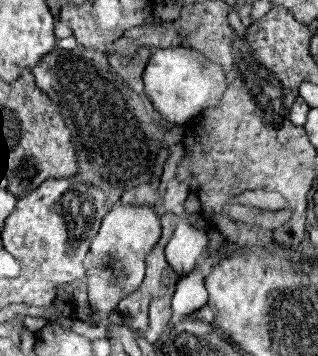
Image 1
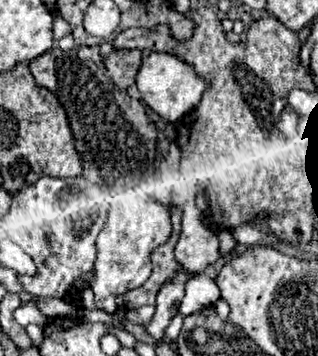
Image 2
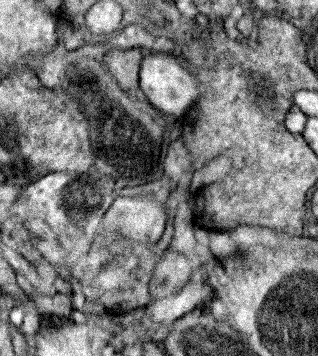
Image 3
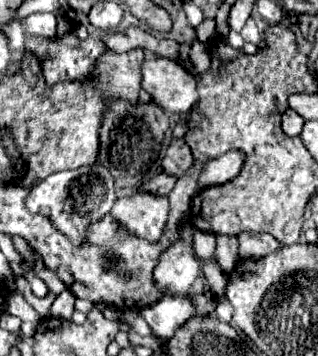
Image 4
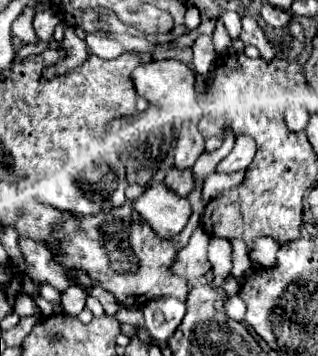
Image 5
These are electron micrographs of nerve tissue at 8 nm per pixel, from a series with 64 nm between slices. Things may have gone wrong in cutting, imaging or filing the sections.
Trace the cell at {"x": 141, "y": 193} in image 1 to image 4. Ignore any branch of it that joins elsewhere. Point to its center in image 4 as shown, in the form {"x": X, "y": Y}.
{"x": 164, "y": 184}

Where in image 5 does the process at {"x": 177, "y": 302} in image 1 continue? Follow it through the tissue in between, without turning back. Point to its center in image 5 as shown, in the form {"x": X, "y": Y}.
{"x": 161, "y": 316}

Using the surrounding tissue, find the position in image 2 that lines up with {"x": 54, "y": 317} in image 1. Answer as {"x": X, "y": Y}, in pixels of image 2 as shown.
{"x": 62, "y": 314}

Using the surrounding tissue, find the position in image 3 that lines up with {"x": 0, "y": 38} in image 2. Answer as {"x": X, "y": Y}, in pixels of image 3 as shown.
{"x": 6, "y": 42}

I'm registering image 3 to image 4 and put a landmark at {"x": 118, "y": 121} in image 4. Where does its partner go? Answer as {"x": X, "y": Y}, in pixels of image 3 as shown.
{"x": 118, "y": 126}

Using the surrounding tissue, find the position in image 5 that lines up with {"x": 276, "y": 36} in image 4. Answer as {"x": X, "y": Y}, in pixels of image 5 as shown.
{"x": 274, "y": 38}

